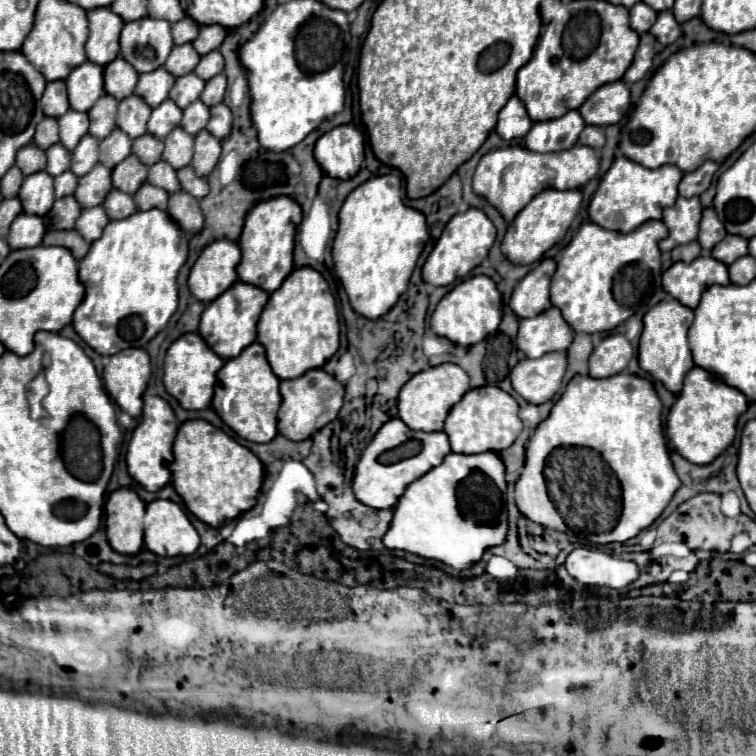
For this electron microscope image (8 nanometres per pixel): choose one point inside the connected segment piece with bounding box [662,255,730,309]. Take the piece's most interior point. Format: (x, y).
(686, 282)

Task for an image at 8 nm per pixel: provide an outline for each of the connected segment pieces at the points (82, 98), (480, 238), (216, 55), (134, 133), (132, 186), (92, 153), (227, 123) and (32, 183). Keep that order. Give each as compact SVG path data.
M84 61L82 65L72 69L72 73L66 79L66 87L70 107L76 111L88 111L104 93L102 67L92 61Z
M470 207L464 213L456 213L444 227L438 243L434 245L432 253L428 255L422 267L424 281L430 285L450 285L464 279L476 265L480 265L488 257L494 239L496 239L496 227L482 209Z
M210 51L208 55L204 55L204 57L200 59L200 63L196 65L194 73L196 73L198 77L202 77L204 81L208 81L208 79L212 79L214 75L222 73L222 69L224 69L224 57L220 55L220 51Z
M130 95L120 101L118 105L118 119L116 125L130 135L130 139L136 139L138 135L146 133L146 123L150 117L152 107L138 95Z
M128 155L122 163L118 163L112 169L112 185L118 187L120 191L134 195L138 187L146 181L146 175L148 167L136 155Z
M84 135L78 147L72 151L72 171L74 175L86 175L98 163L98 139L92 135Z
M218 103L218 105L214 105L210 109L210 121L208 121L206 129L218 139L224 139L230 133L230 129L232 129L232 113L224 103Z
M46 171L32 173L24 179L18 199L22 201L22 207L30 215L46 215L54 203L54 179Z

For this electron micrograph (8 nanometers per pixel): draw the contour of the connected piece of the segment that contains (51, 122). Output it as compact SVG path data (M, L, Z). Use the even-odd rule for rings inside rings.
M44 117L42 123L38 123L34 143L42 149L58 143L58 123L56 123L54 117Z

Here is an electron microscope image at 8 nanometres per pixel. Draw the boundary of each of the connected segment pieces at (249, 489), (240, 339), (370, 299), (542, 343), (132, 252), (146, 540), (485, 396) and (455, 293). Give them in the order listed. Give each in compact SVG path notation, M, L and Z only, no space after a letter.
M204 419L184 421L174 439L174 463L170 465L172 485L184 499L186 507L210 527L222 519L234 519L256 505L262 487L262 461L246 447L228 437L222 429Z
M236 281L230 289L226 289L218 299L214 299L202 313L200 319L200 329L198 333L206 339L208 347L216 353L222 355L222 359L232 359L242 353L250 343L256 341L256 323L262 313L262 307L268 301L268 293L262 291L260 287L254 287L250 283Z
M398 175L370 177L356 187L340 209L340 227L332 243L334 269L356 313L378 319L388 313L408 289L410 275L428 241L426 217L402 203Z
M550 307L532 319L520 319L520 331L516 337L518 349L530 357L542 357L550 351L566 351L572 343L574 331L564 321L558 307Z
M162 209L136 211L126 219L110 221L102 237L90 245L86 259L80 261L80 281L86 287L84 301L74 311L72 327L100 355L114 355L128 347L146 347L148 341L166 327L178 307L176 275L188 257L188 235Z
M156 499L146 504L142 549L162 557L192 555L200 545L198 531L182 507L168 499Z
M482 385L476 389L470 389L460 403L452 407L448 413L444 431L450 439L454 453L484 453L484 451L502 451L514 443L518 433L522 431L522 421L518 417L518 403L516 399L502 391L496 385Z
M474 275L466 281L460 281L450 293L446 293L440 299L438 307L432 313L430 329L456 345L470 347L498 329L500 315L502 315L502 297L496 289L496 283L486 275Z

